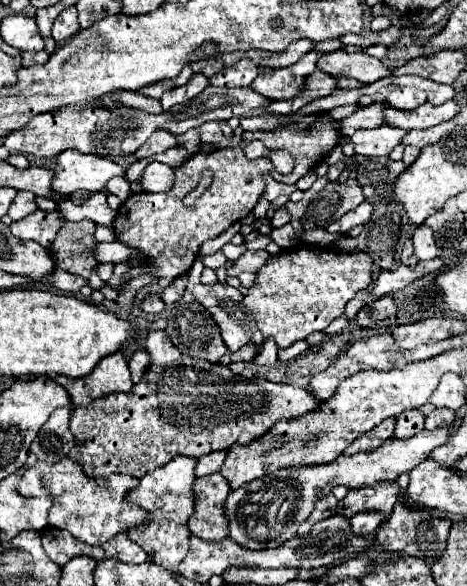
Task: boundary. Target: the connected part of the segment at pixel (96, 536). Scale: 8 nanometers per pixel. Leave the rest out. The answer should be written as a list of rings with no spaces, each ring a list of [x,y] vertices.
[[[63,459],[57,463],[41,463],[27,467],[25,473],[21,475],[21,481],[17,485],[17,493],[27,495],[27,497],[37,497],[37,495],[49,495],[53,499],[53,505],[49,509],[49,525],[57,529],[69,531],[73,537],[77,537],[83,543],[89,545],[103,545],[115,535],[123,533],[125,529],[133,527],[133,523],[143,523],[149,519],[147,511],[141,507],[129,503],[125,495],[137,487],[139,479],[129,477],[129,475],[109,475],[105,479],[91,479],[83,473],[83,469],[71,461]]]

